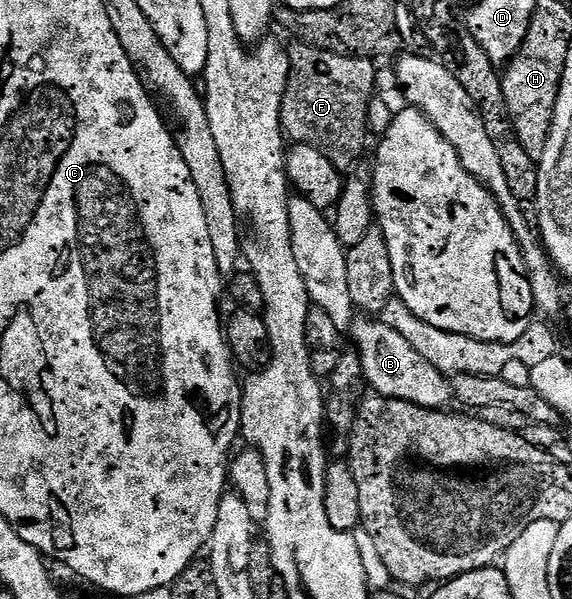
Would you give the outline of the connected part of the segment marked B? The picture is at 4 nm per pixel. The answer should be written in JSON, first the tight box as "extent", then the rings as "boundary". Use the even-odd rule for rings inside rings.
{"extent":[352,315,450,409],"boundary":[[[368,315],[357,316],[352,325],[352,341],[355,352],[360,358],[364,368],[364,379],[369,386],[372,385],[377,394],[382,397],[393,397],[399,401],[409,401],[427,409],[444,409],[450,401],[450,381],[445,374],[438,371],[394,327],[388,325],[387,320],[373,319]]]}

